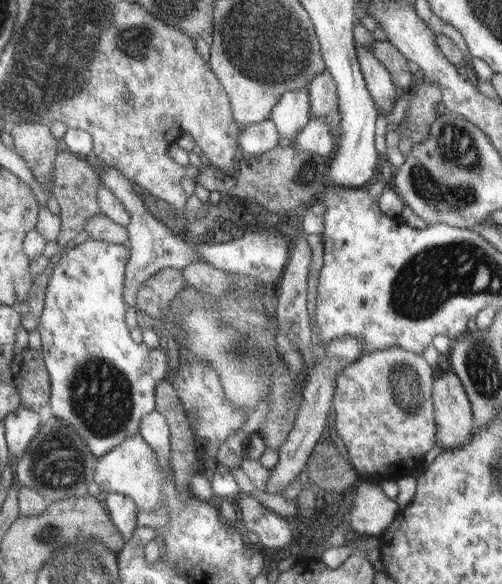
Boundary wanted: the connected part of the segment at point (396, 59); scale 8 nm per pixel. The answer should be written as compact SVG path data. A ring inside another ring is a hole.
M387 40L375 41L372 44L375 57L389 70L391 79L400 92L410 92L413 75L409 72L407 58Z

